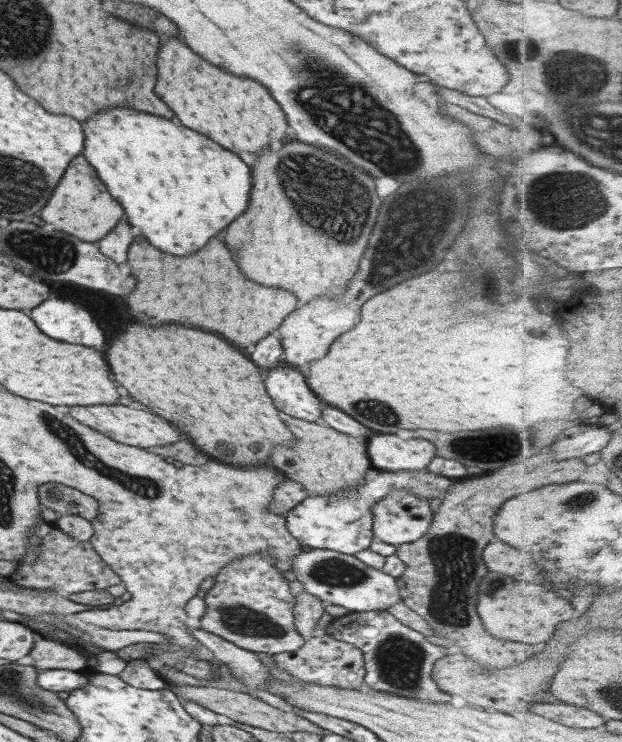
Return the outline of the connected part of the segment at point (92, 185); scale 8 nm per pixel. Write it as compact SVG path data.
M78 156L70 162L64 178L56 186L52 198L42 208L42 220L54 224L56 230L72 234L82 242L96 242L102 240L124 216L122 206L106 192L106 186L100 182L96 170L86 162L84 156Z

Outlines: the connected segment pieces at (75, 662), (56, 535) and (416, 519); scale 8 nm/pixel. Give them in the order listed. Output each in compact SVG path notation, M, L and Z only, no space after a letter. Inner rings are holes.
M36 640L30 656L34 658L33 666L38 671L49 671L54 668L60 670L62 668L62 670L78 672L88 666L88 662L82 654L78 654L76 650L72 650L64 644L52 642L52 640Z
M53 526L41 538L38 557L34 562L19 562L20 566L9 578L16 585L36 590L52 590L57 594L78 594L120 585L118 574L103 562L90 541L80 542Z
M392 489L383 499L380 499L374 507L373 514L373 536L391 545L406 545L422 538L430 528L433 521L433 512L430 501L413 495L410 491Z

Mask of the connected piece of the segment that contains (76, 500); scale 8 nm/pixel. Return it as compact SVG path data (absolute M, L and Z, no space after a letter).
M54 482L42 484L38 488L38 494L40 494L40 502L46 508L57 512L58 516L74 514L92 523L100 510L98 502L92 496L86 496L80 490L72 490L62 484L54 484Z

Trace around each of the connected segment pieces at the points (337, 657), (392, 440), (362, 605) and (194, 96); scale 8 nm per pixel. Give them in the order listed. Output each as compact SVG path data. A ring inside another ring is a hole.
M329 635L308 639L298 650L292 652L279 652L272 658L276 666L295 679L318 686L336 686L338 688L355 688L359 690L365 687L366 674L365 660L362 651L353 644L337 641Z
M392 434L372 438L367 453L372 467L390 472L426 469L436 456L432 442L422 438L402 440Z
M304 548L293 558L291 570L308 594L320 598L324 604L343 606L350 612L387 611L401 602L397 579L364 565L354 555L328 549Z
M170 38L164 46L160 46L158 70L160 76L156 82L156 94L160 94L160 98L168 102L168 106L176 112L184 126L206 134L226 150L232 150L236 154L260 152L262 148L270 146L270 142L286 136L288 124L284 112L262 84L226 74L220 68L210 66L208 62L192 54L180 40Z

